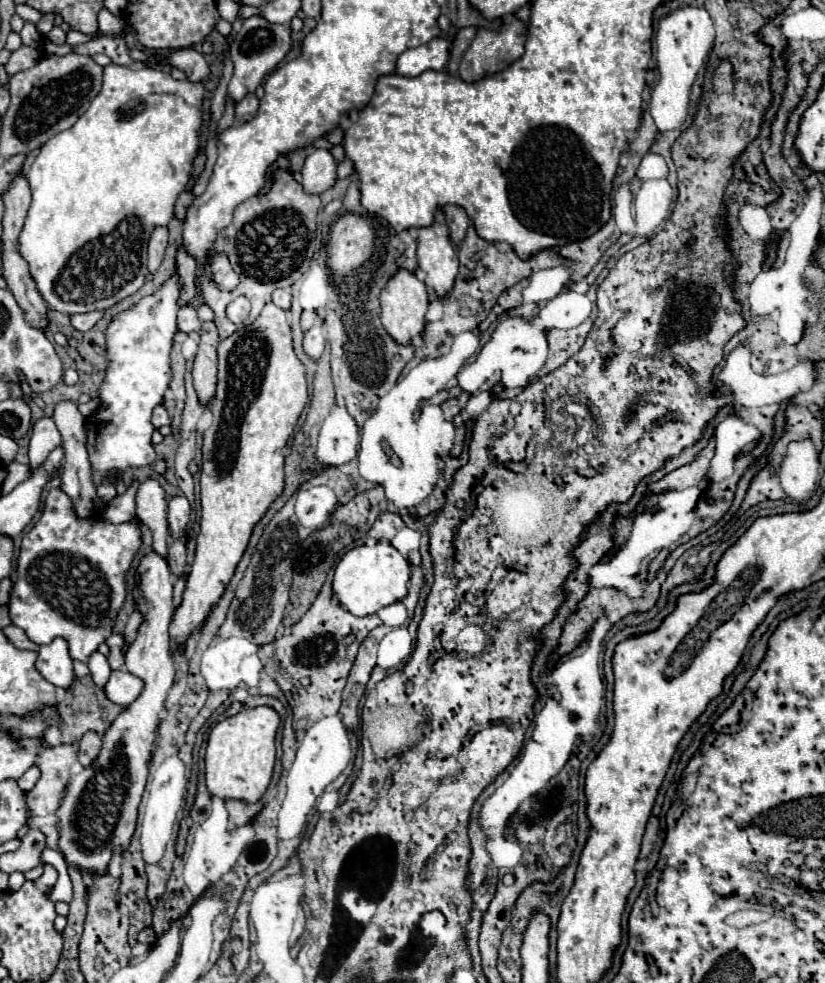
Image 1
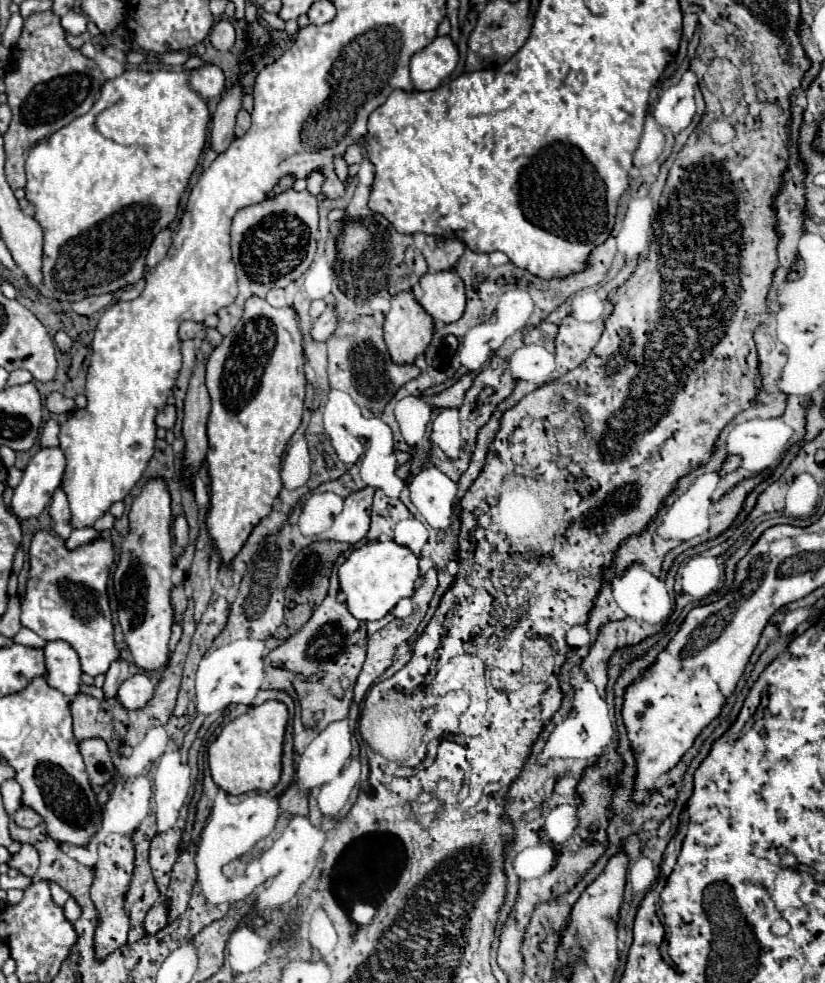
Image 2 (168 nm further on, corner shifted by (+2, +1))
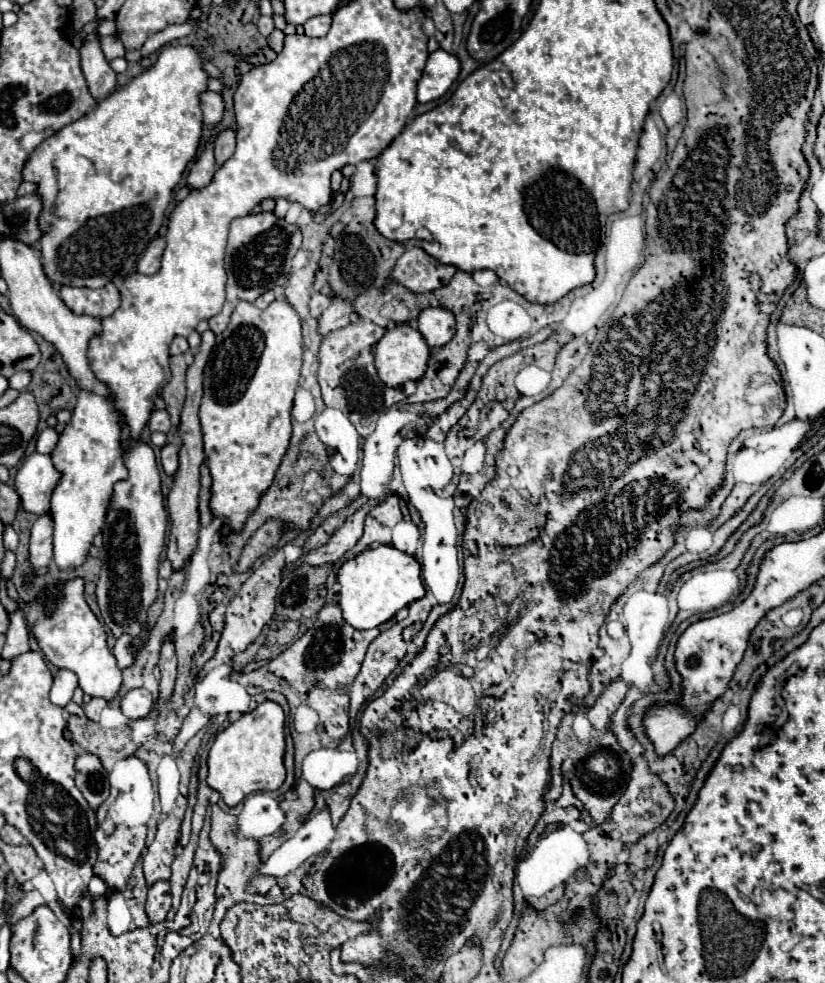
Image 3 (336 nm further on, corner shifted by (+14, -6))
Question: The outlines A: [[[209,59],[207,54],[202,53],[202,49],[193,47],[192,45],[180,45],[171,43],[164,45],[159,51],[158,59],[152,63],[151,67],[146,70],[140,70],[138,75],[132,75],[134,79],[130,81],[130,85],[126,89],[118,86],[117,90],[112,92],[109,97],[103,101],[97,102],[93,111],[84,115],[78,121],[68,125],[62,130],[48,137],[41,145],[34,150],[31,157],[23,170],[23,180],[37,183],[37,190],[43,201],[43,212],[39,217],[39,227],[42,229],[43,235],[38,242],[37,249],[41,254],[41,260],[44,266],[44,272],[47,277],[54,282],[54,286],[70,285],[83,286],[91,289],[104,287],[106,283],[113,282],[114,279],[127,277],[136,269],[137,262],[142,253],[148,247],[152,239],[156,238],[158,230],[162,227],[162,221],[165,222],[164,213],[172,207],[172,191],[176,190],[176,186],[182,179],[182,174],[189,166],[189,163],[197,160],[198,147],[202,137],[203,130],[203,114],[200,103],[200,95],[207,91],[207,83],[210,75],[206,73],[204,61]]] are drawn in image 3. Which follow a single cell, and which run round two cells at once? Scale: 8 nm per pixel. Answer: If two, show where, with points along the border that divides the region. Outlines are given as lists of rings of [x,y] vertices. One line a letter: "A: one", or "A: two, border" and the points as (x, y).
A: one

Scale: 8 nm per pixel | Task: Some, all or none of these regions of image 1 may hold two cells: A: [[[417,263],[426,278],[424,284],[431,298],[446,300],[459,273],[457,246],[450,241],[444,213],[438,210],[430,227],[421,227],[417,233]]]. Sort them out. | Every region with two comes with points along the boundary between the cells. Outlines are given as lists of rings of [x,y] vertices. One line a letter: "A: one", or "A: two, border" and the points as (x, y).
A: one

